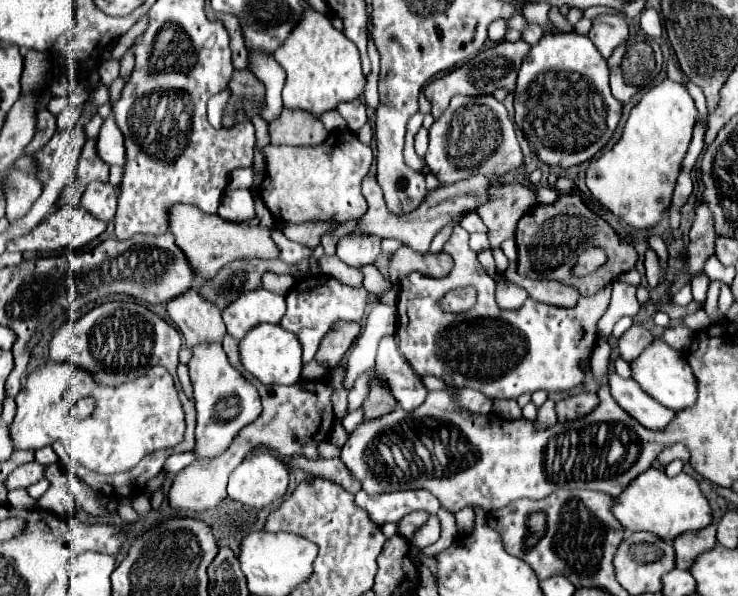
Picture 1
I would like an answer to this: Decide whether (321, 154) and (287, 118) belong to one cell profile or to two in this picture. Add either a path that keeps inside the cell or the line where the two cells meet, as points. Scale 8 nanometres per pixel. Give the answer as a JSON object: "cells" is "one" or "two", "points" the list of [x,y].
{"cells":"two","points":[[271,144],[275,146],[287,145],[299,148],[313,147],[316,145],[321,145],[329,137],[329,133]]}

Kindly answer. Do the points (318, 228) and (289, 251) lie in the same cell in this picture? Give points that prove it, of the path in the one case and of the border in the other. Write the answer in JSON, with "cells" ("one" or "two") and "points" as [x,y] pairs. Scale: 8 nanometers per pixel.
{"cells":"two","points":[[283,231],[284,235],[288,239],[291,239],[296,243],[301,243],[302,245],[306,244],[308,247],[311,248]]}

